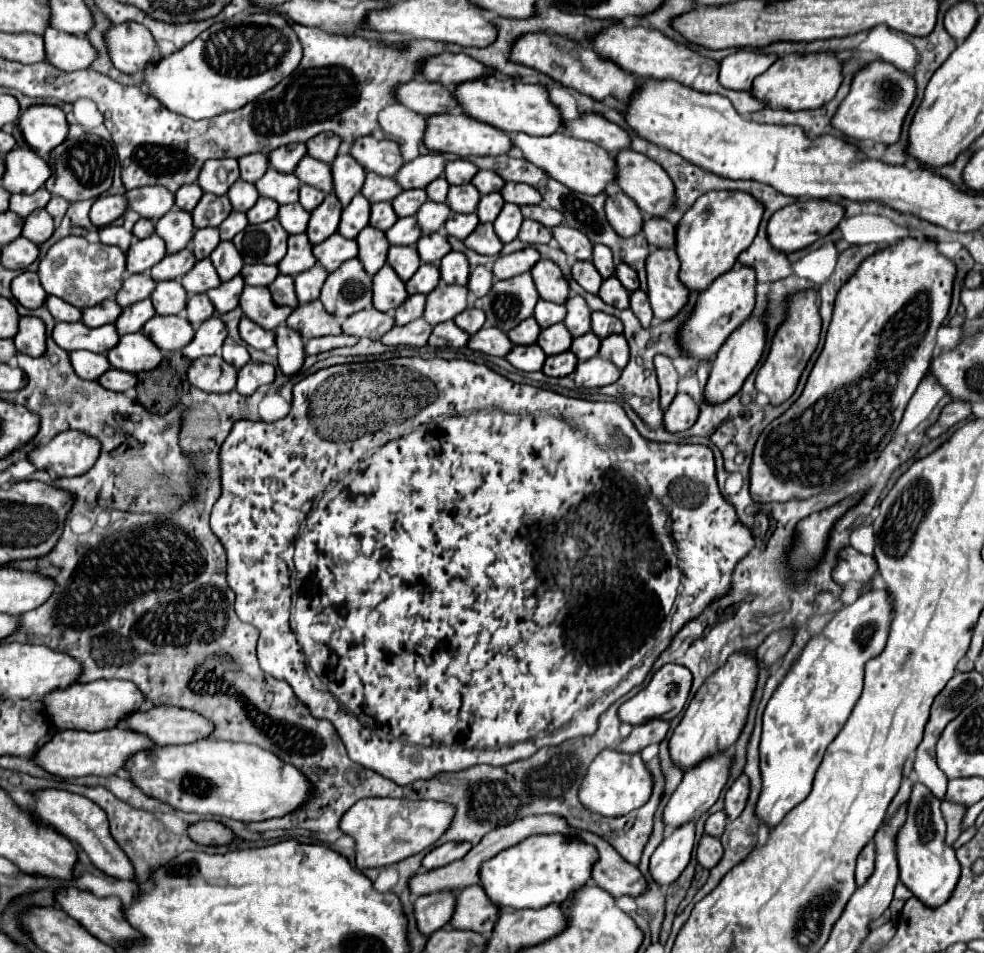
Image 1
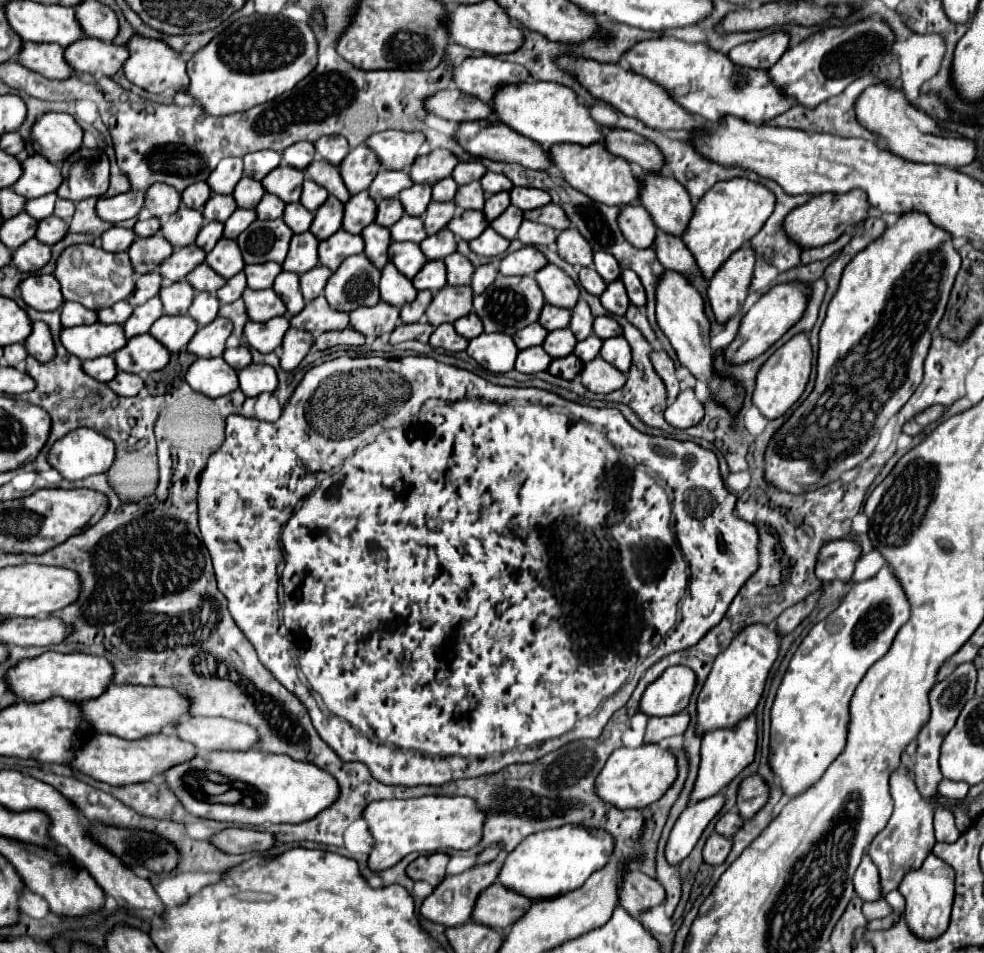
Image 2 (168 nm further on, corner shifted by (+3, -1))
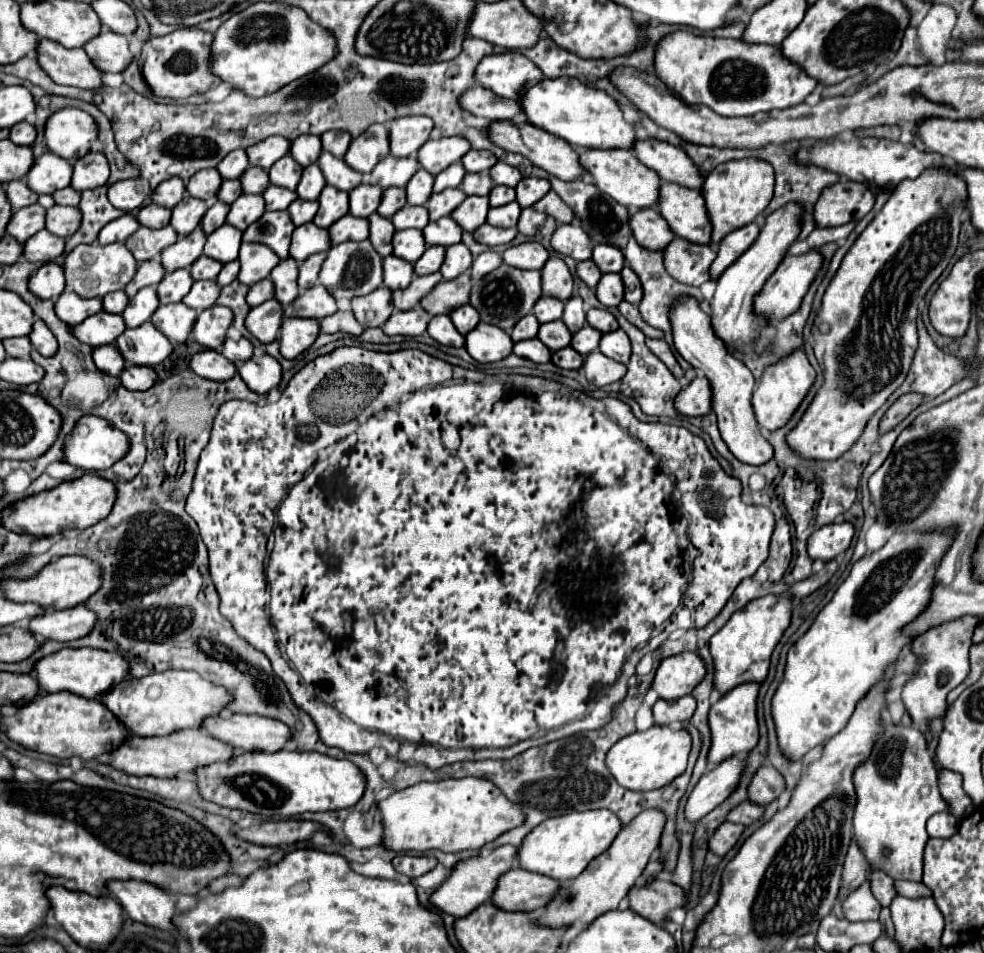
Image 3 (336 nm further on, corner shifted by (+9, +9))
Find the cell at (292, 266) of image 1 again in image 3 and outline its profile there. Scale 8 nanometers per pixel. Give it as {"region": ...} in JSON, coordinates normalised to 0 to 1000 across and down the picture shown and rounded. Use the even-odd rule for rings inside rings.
{"region":[[[311,234],[299,240],[295,270],[301,274],[313,272],[317,265],[333,263],[335,261],[335,244],[333,240],[321,238],[319,234]]]}

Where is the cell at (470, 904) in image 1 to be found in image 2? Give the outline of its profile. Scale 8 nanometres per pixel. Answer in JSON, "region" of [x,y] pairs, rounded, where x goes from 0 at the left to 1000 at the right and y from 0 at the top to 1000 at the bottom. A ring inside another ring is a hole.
{"region":[[[502,927],[486,939],[478,964],[500,975],[516,975],[526,962],[530,962],[530,958],[535,958],[539,950],[541,945],[537,941],[530,941],[522,935],[516,935],[508,927]]]}

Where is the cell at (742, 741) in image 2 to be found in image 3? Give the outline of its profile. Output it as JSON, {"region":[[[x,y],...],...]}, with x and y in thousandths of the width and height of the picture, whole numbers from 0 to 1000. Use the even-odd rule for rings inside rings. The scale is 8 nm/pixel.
{"region":[[[754,717],[734,729],[728,740],[724,740],[720,757],[722,757],[722,767],[724,767],[724,784],[720,790],[720,805],[728,805],[736,796],[744,792],[758,792],[760,788],[766,786],[766,782],[772,775],[770,769],[770,752],[768,752],[768,733],[770,733],[770,723],[772,717]]]}

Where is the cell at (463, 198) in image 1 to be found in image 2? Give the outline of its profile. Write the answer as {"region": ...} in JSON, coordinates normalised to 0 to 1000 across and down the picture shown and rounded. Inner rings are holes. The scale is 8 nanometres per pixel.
{"region":[[[476,192],[476,194],[470,194],[465,196],[463,200],[463,207],[461,207],[461,213],[465,219],[474,221],[474,219],[484,219],[484,221],[490,221],[492,219],[492,200],[488,196],[488,192]]]}

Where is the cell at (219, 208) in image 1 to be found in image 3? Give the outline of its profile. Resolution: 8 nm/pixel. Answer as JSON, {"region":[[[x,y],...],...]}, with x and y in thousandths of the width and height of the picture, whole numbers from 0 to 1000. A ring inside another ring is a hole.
{"region":[[[228,190],[224,200],[222,200],[222,209],[228,213],[238,213],[242,207],[246,205],[246,192],[240,190]]]}

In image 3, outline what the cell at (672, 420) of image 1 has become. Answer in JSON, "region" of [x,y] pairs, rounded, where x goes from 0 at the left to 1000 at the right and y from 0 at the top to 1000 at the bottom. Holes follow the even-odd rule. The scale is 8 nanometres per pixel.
{"region":[[[705,398],[687,419],[687,431],[693,435],[720,435],[724,431],[724,406],[717,398]]]}

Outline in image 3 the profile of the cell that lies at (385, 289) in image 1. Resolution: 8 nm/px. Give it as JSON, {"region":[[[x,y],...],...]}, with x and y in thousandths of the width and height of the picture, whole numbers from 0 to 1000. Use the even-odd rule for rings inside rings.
{"region":[[[402,268],[390,270],[390,299],[394,303],[402,305],[402,303],[415,301],[419,291],[421,291],[419,276],[413,276],[413,274],[404,272]]]}

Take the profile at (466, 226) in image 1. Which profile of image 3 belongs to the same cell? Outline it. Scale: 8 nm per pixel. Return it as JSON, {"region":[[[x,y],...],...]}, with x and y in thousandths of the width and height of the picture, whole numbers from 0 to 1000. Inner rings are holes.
{"region":[[[474,207],[474,211],[461,219],[459,228],[472,242],[484,242],[492,232],[498,219],[496,207]]]}

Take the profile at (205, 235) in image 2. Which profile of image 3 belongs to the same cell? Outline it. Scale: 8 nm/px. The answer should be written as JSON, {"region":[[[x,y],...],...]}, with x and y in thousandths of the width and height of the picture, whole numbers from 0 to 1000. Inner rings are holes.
{"region":[[[220,211],[220,213],[209,221],[209,226],[207,226],[205,234],[203,234],[205,240],[207,240],[207,244],[213,247],[217,240],[222,240],[224,236],[228,236],[232,221],[234,221],[234,215],[232,215],[232,213]]]}

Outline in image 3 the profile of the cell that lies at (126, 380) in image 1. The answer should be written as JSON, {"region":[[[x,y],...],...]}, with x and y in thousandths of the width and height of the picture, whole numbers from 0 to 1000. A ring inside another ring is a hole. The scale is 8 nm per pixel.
{"region":[[[128,383],[128,387],[122,393],[122,400],[132,410],[148,410],[161,400],[161,391],[152,385],[142,383]]]}

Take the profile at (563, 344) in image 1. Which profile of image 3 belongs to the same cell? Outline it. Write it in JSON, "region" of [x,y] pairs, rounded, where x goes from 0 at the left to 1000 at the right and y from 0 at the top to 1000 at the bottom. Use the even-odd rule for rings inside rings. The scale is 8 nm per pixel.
{"region":[[[561,337],[561,339],[549,341],[547,356],[549,356],[559,368],[567,368],[567,366],[579,362],[581,349],[579,349],[577,343],[573,341],[573,337]]]}

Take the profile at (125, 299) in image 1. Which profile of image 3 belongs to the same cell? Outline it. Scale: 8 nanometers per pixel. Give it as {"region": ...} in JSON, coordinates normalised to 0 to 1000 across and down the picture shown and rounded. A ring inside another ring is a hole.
{"region":[[[159,272],[146,274],[146,276],[140,280],[136,293],[128,299],[126,305],[130,307],[130,312],[134,312],[134,310],[138,310],[144,301],[161,299],[161,297],[167,293],[167,289],[169,289],[169,284],[167,284],[167,280],[165,280],[163,274],[159,274]]]}

